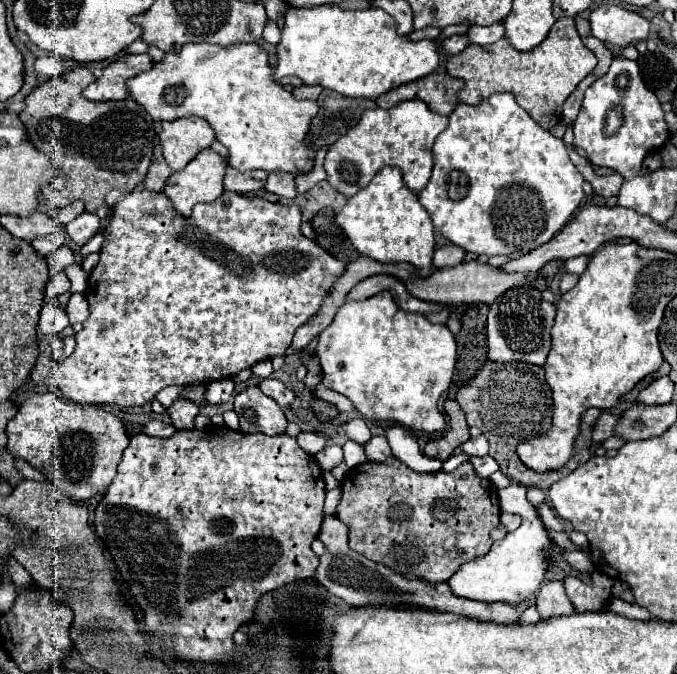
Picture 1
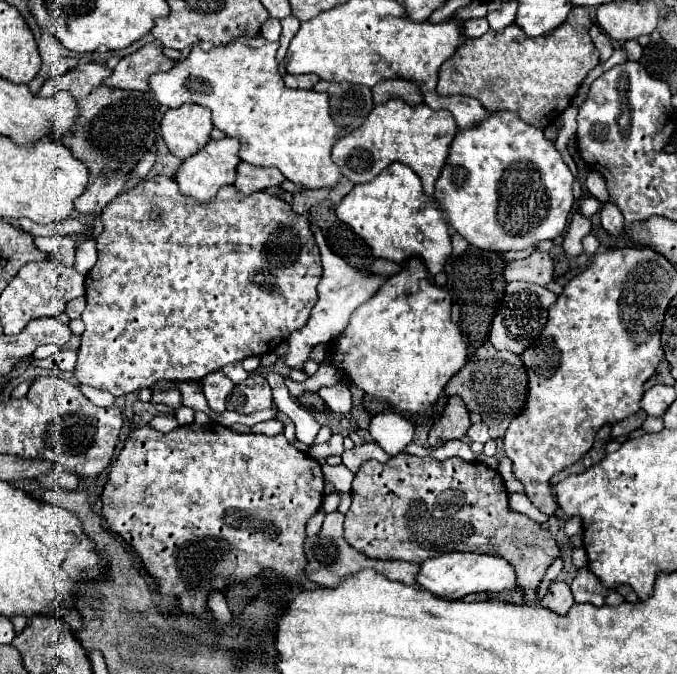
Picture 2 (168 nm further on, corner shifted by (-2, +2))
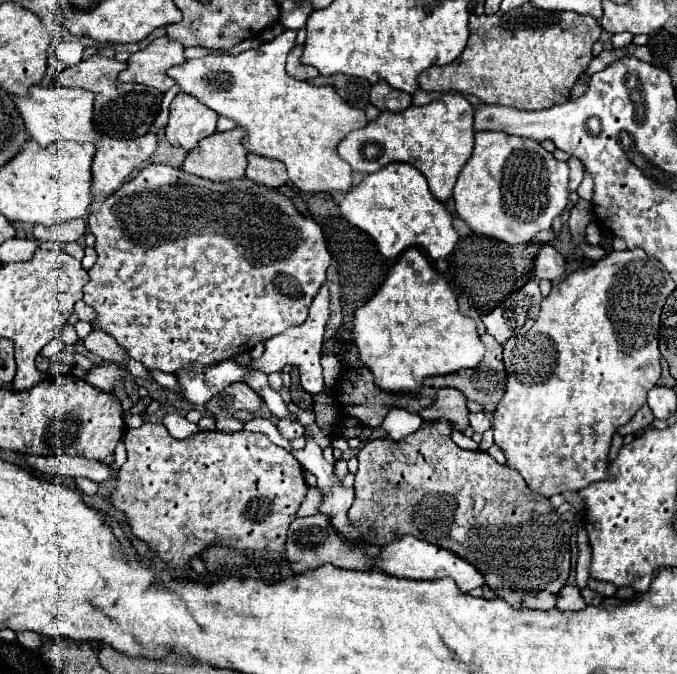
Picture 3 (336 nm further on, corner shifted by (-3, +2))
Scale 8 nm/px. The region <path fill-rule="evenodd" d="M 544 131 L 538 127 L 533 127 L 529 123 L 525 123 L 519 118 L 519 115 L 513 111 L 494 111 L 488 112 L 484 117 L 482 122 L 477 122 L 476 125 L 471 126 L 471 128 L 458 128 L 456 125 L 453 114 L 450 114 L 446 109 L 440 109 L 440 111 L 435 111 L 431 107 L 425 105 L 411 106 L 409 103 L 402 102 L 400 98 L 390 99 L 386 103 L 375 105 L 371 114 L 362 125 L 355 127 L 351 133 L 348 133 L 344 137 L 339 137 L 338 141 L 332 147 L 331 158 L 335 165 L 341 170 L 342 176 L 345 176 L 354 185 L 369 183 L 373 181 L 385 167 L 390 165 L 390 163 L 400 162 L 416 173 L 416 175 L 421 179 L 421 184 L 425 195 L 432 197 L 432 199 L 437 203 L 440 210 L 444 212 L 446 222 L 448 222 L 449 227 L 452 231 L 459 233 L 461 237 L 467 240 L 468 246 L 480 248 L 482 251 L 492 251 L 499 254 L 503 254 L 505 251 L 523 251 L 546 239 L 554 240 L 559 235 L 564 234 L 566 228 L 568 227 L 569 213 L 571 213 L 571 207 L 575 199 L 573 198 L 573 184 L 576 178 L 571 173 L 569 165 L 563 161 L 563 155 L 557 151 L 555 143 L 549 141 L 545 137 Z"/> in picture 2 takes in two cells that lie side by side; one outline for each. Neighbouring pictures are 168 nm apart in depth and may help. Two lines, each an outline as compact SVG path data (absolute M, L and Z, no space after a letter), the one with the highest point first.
M394 98L375 105L362 125L339 137L332 147L331 158L342 176L354 185L373 181L390 163L403 163L421 179L425 195L433 197L435 183L443 170L457 130L453 114L446 109L435 111L425 103L411 106L400 98Z
M508 110L488 112L482 122L471 128L458 128L435 183L432 199L444 212L452 231L467 240L468 246L499 254L523 251L546 239L554 240L566 231L567 217L575 202L573 184L576 178L555 143L543 132Z

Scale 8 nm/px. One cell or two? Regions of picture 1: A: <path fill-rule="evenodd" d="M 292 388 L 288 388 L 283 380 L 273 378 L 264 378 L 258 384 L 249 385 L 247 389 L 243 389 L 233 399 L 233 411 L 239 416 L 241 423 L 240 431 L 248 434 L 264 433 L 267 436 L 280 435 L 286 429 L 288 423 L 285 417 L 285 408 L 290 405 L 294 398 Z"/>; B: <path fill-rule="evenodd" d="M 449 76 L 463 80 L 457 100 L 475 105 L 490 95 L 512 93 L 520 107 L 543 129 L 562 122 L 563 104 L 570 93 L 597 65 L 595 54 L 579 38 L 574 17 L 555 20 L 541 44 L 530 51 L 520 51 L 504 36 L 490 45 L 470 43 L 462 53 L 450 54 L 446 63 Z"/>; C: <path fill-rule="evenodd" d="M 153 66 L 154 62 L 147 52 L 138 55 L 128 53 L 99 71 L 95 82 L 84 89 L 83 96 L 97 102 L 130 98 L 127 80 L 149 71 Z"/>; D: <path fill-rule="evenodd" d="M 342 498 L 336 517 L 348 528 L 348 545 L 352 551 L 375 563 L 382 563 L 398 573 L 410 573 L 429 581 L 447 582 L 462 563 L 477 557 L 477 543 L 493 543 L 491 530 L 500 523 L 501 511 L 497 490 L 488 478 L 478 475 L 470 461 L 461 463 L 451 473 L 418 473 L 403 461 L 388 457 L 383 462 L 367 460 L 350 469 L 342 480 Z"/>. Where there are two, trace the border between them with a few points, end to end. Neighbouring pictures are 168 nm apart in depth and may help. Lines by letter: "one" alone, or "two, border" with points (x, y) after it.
A: two, border (258, 384), (263, 392), (272, 398), (283, 411)
B: one
C: one
D: one

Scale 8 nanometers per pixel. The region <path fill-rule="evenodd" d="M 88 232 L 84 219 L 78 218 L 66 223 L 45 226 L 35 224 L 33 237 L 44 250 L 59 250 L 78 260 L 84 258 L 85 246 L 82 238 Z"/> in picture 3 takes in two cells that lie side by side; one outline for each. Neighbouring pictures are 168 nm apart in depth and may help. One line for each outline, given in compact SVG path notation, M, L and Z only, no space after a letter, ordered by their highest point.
M78 218L51 226L35 224L33 237L39 243L47 241L73 243L82 241L83 236L85 236L87 232L86 222L84 222L84 219Z
M47 241L39 244L39 248L44 248L44 250L59 250L68 253L71 257L75 257L78 260L84 258L85 246L82 241L73 243L62 243L55 241Z

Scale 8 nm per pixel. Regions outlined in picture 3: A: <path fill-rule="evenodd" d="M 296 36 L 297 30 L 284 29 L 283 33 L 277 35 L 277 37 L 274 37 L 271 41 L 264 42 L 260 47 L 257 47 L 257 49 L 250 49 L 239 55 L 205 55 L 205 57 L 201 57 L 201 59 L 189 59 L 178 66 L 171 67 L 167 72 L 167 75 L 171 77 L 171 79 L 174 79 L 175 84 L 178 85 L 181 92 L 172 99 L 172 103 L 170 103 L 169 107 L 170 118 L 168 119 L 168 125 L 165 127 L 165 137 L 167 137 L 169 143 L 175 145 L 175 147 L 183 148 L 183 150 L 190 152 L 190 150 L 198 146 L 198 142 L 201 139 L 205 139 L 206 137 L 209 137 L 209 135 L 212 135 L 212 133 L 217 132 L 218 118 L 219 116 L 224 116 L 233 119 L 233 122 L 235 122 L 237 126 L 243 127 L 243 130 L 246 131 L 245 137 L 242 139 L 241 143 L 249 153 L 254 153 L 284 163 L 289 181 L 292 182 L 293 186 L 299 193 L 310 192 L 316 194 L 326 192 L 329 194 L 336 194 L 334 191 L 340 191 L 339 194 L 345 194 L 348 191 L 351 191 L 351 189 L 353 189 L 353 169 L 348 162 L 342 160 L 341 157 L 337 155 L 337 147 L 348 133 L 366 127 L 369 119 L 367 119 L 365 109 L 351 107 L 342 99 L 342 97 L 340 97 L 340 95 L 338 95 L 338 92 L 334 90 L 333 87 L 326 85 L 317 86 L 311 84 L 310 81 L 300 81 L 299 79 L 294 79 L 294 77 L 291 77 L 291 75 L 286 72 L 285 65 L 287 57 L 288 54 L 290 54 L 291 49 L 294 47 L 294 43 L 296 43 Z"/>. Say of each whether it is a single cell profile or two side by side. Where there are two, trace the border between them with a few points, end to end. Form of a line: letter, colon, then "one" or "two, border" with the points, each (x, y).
A: two, border (181, 92), (193, 95), (211, 108), (218, 116)

